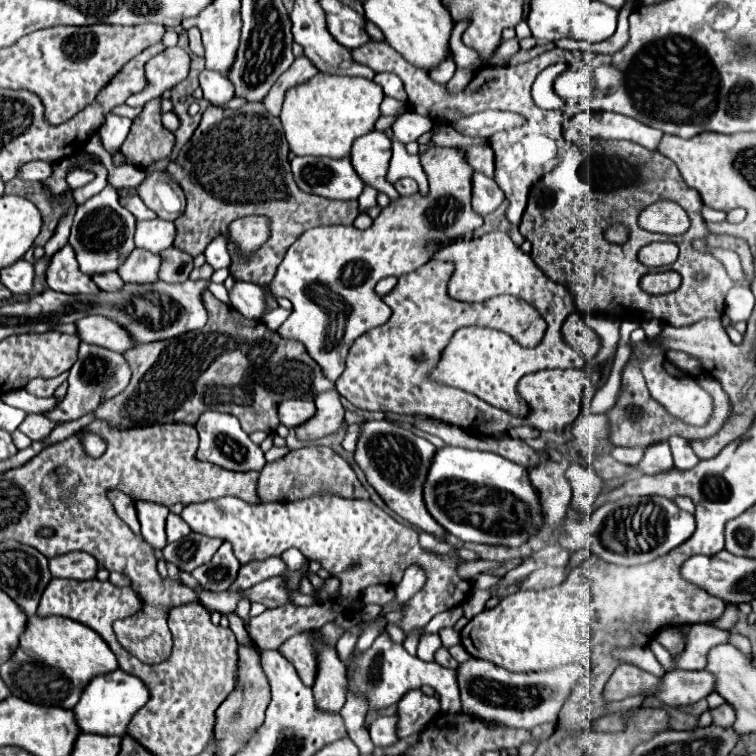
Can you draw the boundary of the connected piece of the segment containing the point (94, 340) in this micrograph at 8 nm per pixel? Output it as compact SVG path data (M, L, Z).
M86 316L82 320L76 320L74 324L78 330L78 338L82 342L104 346L104 348L110 348L116 352L126 352L134 346L128 332L110 318Z

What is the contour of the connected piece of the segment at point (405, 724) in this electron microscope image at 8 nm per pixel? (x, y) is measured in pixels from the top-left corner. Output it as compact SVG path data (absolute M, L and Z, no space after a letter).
M412 690L398 702L398 728L396 736L418 734L440 712L440 702L432 696L424 696L420 690Z

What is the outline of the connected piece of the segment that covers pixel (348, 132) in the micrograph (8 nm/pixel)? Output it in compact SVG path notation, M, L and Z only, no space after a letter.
M316 74L312 80L292 86L284 96L284 106L280 112L280 120L282 120L290 150L296 156L328 156L328 158L348 156L352 142L374 130L374 122L380 116L382 98L384 98L384 92L378 84L374 84L372 80L366 80L366 78L356 78L356 76Z

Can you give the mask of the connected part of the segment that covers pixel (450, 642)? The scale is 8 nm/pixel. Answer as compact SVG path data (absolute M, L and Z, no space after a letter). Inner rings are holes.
M442 628L440 630L440 638L442 638L442 646L444 648L460 644L460 636L458 636L458 632L454 628Z

